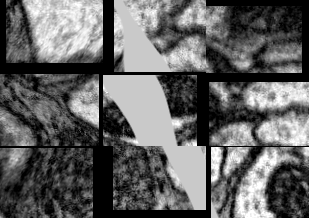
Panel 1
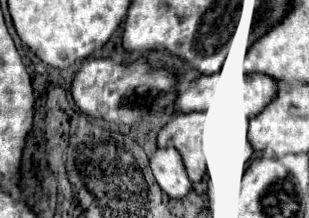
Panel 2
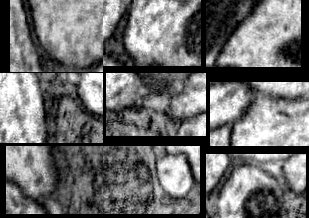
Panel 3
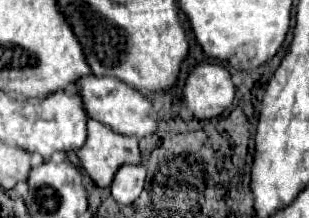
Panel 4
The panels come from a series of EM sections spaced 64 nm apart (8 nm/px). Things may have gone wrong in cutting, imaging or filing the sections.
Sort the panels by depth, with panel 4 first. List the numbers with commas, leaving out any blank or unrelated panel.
4, 3, 2, 1

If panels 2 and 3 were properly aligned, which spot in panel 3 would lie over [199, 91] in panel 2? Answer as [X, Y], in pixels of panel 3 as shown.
[215, 102]

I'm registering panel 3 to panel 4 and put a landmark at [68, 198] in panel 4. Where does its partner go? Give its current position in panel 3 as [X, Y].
[237, 207]

